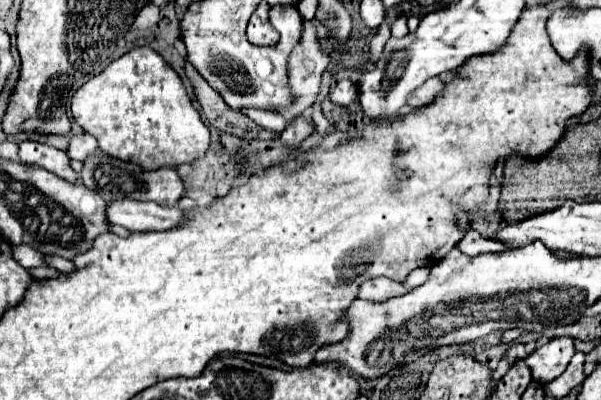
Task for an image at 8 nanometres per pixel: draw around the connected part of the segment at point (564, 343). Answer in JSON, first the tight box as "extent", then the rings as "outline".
{"extent":[525,337,575,383],"outline":[[[557,337],[557,339],[549,339],[543,345],[539,345],[525,359],[525,363],[529,365],[535,381],[549,383],[565,371],[565,367],[569,365],[573,355],[575,355],[573,339],[571,337]]]}

